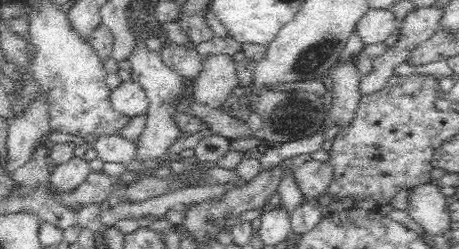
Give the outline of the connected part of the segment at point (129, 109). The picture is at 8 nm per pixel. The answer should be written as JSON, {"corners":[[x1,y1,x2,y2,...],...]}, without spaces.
{"corners":[[125,81,110,94,111,108,115,112,127,116,143,115,148,108,148,100,141,85,137,81]]}

